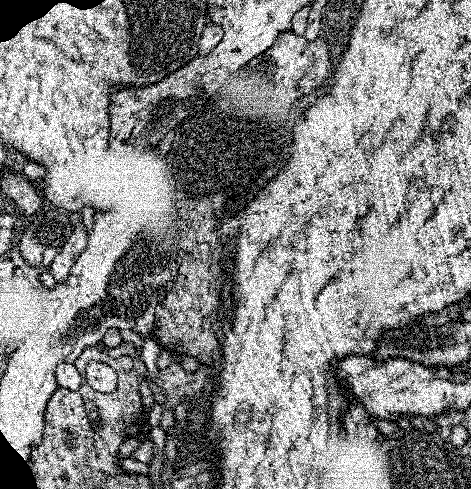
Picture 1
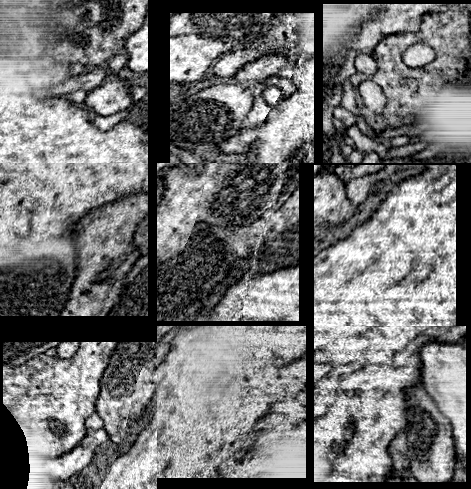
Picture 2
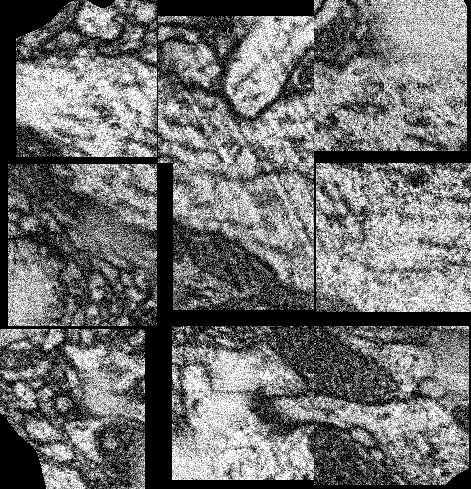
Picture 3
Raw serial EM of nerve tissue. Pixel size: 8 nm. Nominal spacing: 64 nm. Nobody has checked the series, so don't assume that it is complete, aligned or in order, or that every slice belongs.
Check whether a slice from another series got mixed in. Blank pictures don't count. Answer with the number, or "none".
none

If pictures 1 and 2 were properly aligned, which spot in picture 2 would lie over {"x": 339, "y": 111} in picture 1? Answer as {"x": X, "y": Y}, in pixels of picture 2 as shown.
{"x": 174, "y": 389}

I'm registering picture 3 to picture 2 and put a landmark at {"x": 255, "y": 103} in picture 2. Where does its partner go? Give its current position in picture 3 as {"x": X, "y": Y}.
{"x": 80, "y": 416}

